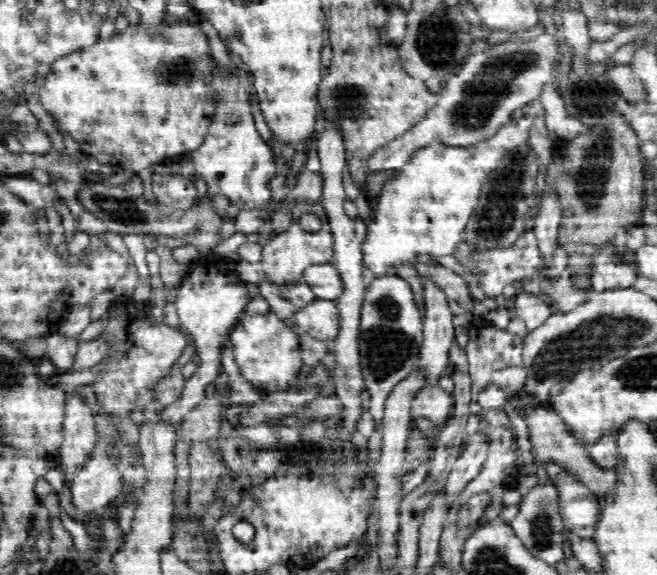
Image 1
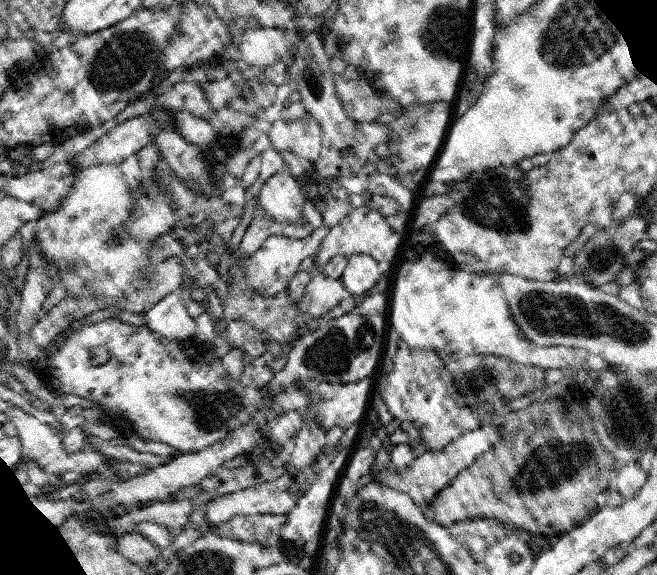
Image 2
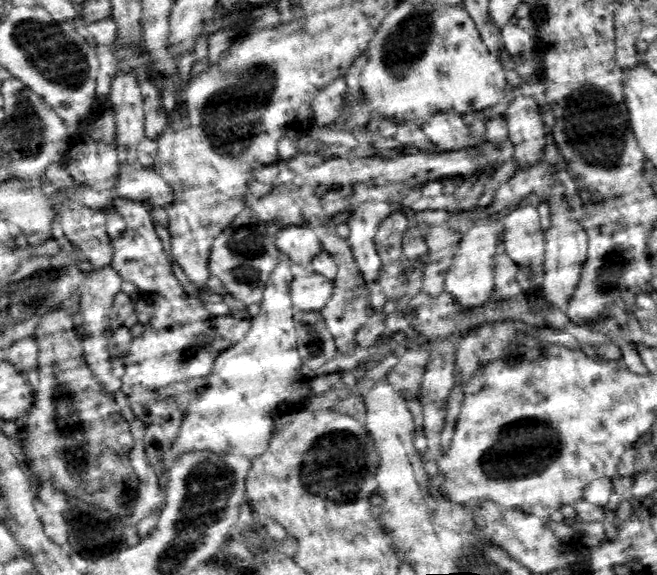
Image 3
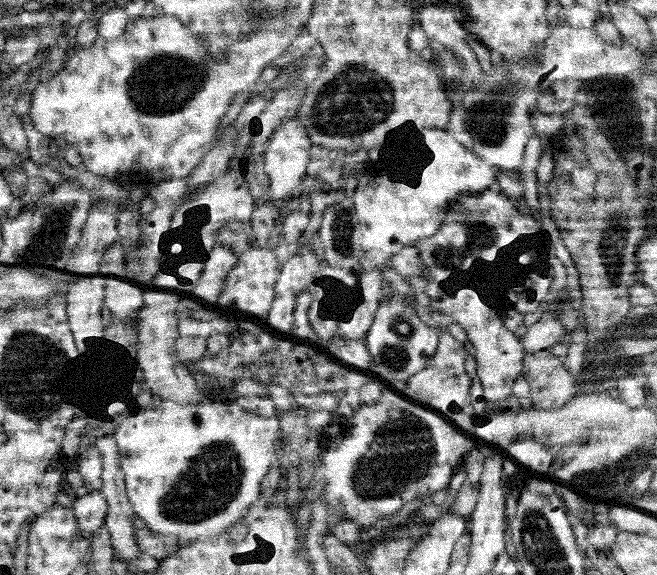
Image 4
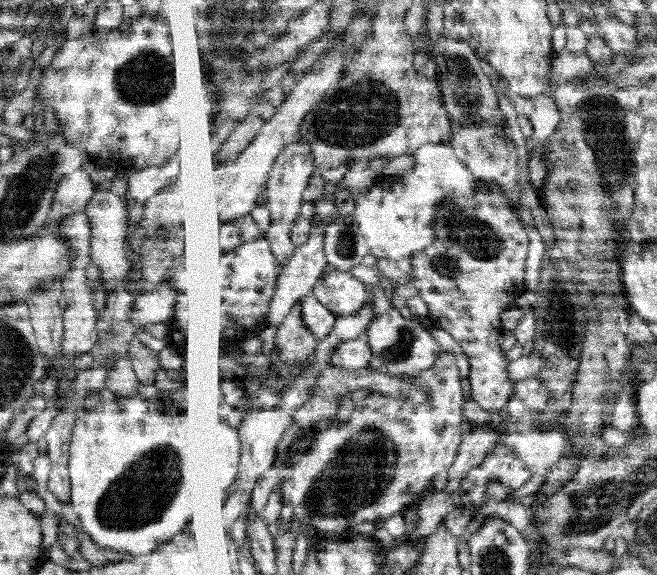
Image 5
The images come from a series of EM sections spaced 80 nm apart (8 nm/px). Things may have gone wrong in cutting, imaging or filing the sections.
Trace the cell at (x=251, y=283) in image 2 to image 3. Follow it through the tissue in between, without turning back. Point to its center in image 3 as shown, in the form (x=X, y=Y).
(x=368, y=214)

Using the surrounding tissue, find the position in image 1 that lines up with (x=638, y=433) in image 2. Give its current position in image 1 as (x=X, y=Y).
(x=612, y=101)

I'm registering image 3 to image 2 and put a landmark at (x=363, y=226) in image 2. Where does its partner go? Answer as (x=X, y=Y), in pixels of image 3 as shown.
(x=358, y=308)

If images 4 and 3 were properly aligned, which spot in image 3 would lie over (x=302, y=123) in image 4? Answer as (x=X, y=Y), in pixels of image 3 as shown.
(x=380, y=432)

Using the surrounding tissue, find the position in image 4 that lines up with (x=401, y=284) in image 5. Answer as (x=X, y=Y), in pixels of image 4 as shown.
(x=398, y=278)

